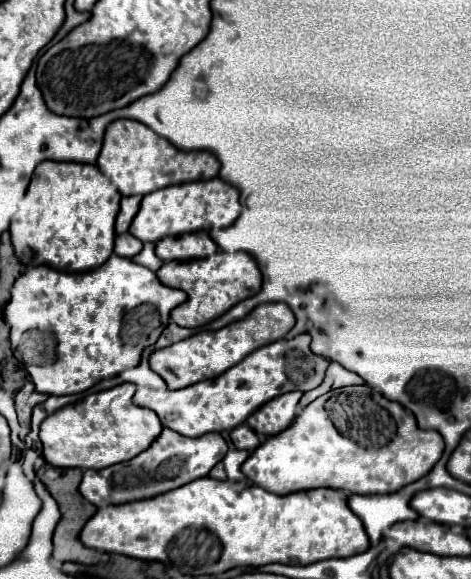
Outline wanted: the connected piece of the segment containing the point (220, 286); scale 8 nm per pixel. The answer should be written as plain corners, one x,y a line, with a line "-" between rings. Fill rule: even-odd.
215,252
197,260
171,260
157,270
157,278
171,288
187,292
187,300
171,310
171,320
185,328
197,328
221,316
237,302
253,296
261,288
261,272
257,262
247,252

